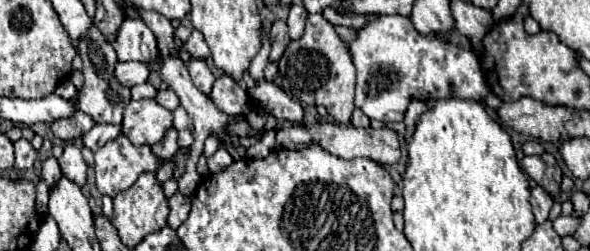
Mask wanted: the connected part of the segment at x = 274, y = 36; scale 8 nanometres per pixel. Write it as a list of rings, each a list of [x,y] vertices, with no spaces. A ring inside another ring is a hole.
[[[281,20],[273,22],[273,26],[271,26],[271,44],[273,44],[273,46],[271,46],[269,62],[277,62],[289,42],[291,42],[291,38],[289,38],[289,34],[287,34],[287,24],[281,22]]]

